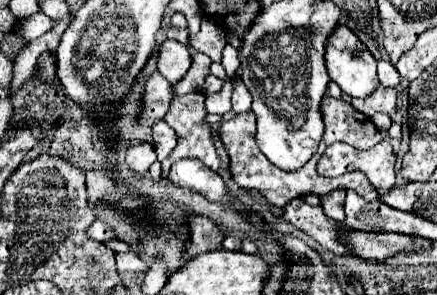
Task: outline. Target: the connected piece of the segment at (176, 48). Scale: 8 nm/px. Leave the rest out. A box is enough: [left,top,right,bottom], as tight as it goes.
[157,40,191,84]

